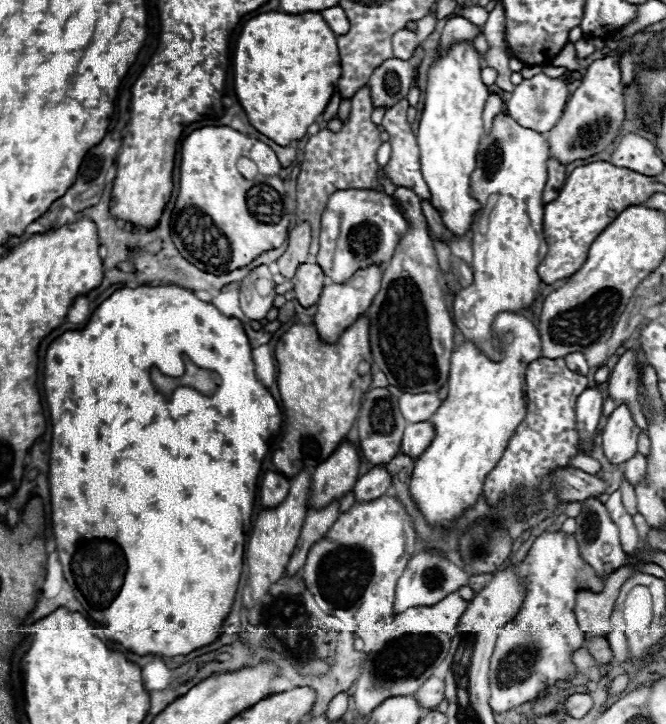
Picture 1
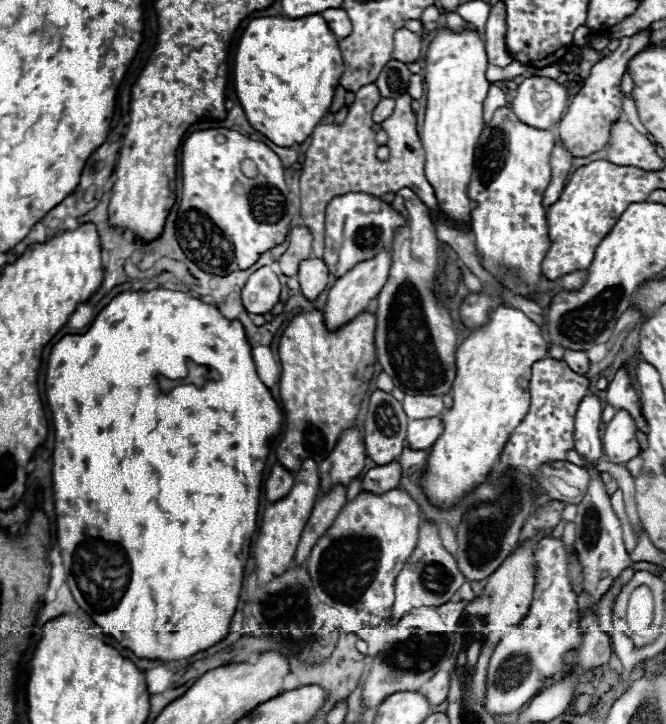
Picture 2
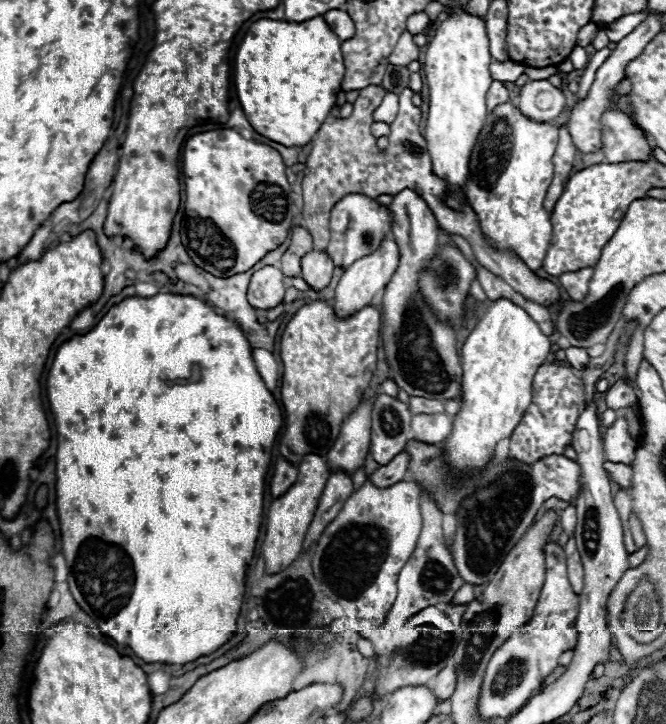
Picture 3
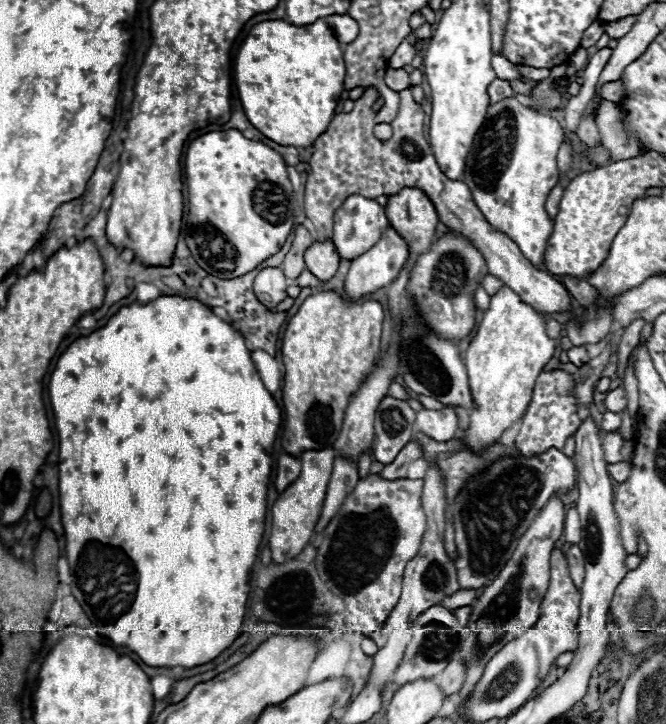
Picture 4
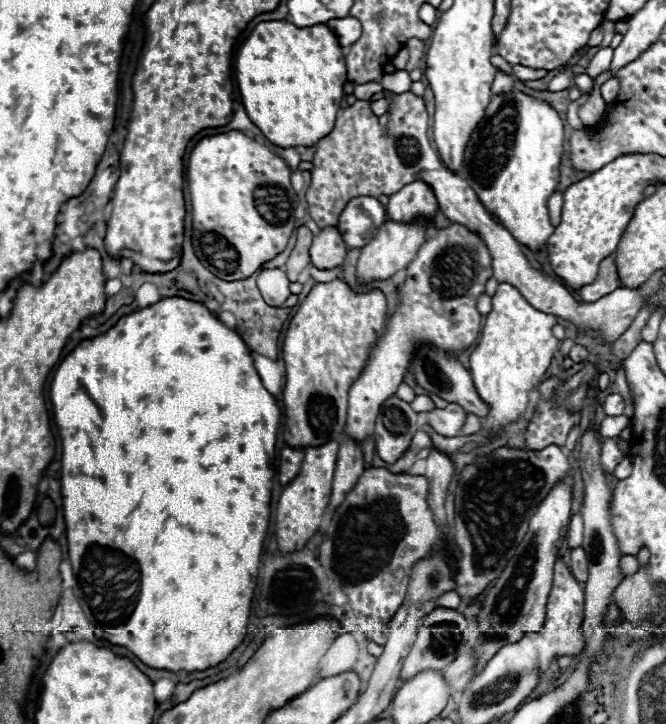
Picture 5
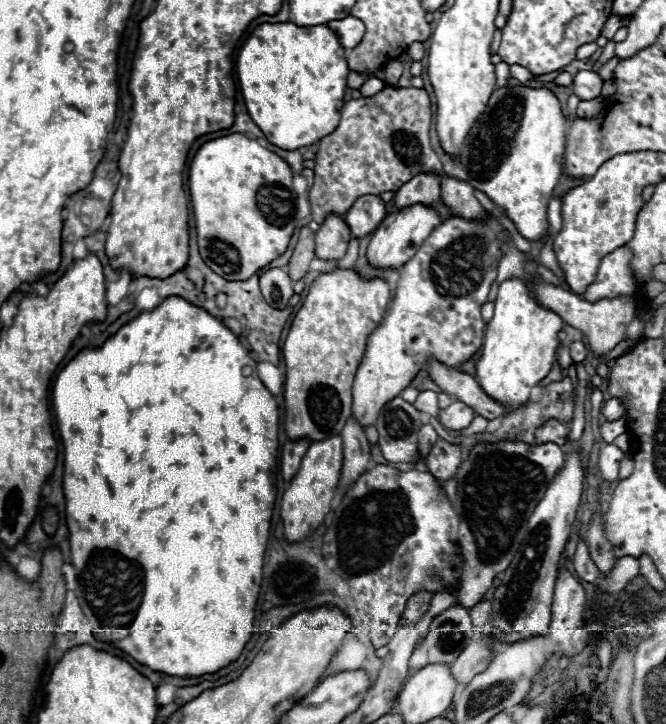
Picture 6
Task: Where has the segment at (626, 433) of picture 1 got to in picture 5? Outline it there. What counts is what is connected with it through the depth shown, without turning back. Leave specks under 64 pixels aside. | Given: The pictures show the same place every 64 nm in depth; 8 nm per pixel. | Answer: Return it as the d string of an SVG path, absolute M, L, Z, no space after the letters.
M606 438L606 440L602 442L602 452L600 452L600 462L602 462L604 470L606 470L608 474L612 474L614 468L618 466L618 462L622 462L622 460L624 460L624 452L622 452L622 448L618 446L616 438Z

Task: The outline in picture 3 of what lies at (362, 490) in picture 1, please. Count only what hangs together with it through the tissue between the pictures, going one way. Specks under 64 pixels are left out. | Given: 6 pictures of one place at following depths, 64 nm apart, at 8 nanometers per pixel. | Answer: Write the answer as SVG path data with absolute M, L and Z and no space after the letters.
M400 452L390 464L380 466L378 470L374 470L374 472L368 476L368 480L370 480L376 488L388 488L388 486L394 486L396 482L402 482L402 480L404 480L406 468L408 468L408 454L406 454L406 452Z

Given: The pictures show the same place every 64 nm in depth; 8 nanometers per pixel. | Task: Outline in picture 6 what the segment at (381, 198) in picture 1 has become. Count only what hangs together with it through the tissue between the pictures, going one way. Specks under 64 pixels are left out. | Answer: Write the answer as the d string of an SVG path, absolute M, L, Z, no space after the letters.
M372 194L360 196L344 214L344 222L350 228L352 238L358 238L358 240L374 232L384 218L386 218L386 206L378 196L372 196Z

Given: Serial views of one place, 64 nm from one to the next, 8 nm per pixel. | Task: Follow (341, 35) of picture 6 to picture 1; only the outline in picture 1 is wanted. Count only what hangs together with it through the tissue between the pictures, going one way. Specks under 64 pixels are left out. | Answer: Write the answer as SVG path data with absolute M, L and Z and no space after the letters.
M340 6L326 8L320 14L328 22L328 26L330 26L330 30L334 34L346 34L350 30L350 22L348 22L348 18L346 18L346 14L344 14L344 10Z

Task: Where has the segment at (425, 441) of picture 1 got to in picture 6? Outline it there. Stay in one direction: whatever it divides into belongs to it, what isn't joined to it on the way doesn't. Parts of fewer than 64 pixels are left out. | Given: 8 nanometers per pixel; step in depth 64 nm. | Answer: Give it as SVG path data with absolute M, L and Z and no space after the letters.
M454 402L454 404L450 404L448 408L440 410L436 418L438 418L438 422L440 422L446 430L460 432L462 428L466 428L466 426L472 422L474 416L476 416L476 414L474 414L472 408L464 406L462 402Z

